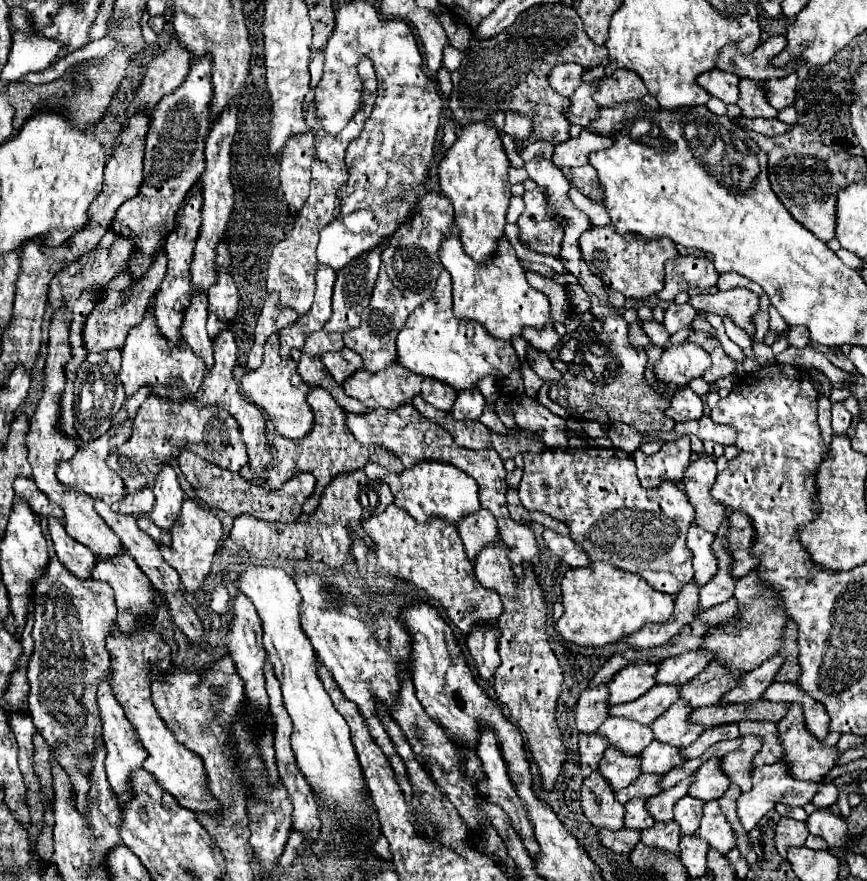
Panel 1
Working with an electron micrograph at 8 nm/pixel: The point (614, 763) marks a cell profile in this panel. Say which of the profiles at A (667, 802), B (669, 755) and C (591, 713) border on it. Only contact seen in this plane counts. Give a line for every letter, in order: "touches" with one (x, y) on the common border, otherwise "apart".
A: apart
B: touches (639, 765)
C: apart

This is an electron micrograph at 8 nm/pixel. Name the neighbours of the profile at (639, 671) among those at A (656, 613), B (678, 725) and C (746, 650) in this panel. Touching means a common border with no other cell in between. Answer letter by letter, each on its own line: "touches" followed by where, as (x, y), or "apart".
A: apart
B: apart
C: apart

